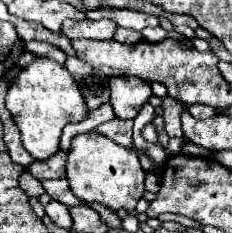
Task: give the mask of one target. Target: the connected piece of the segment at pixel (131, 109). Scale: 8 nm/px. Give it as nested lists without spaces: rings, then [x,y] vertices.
[[[114,76],[110,80],[110,104],[118,118],[136,118],[152,96],[150,84],[136,76]]]

